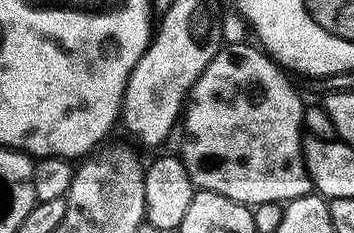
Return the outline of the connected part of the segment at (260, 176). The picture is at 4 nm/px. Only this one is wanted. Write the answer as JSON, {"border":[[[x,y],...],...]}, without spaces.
{"border":[[[236,43],[233,47],[225,46],[214,57],[214,61],[210,61],[210,65],[202,73],[200,80],[196,82],[196,88],[192,90],[190,102],[186,107],[186,118],[182,123],[182,131],[184,127],[184,152],[182,152],[182,158],[186,169],[190,173],[192,183],[197,189],[209,191],[210,193],[222,193],[222,197],[230,197],[230,201],[244,203],[253,209],[267,203],[287,205],[293,203],[295,199],[301,199],[313,194],[312,178],[308,175],[308,170],[304,164],[304,140],[306,138],[304,112],[306,103],[300,100],[300,95],[296,92],[295,85],[288,78],[290,78],[289,72],[281,67],[271,55],[265,53],[259,46],[253,45],[251,47],[248,43]]]}

